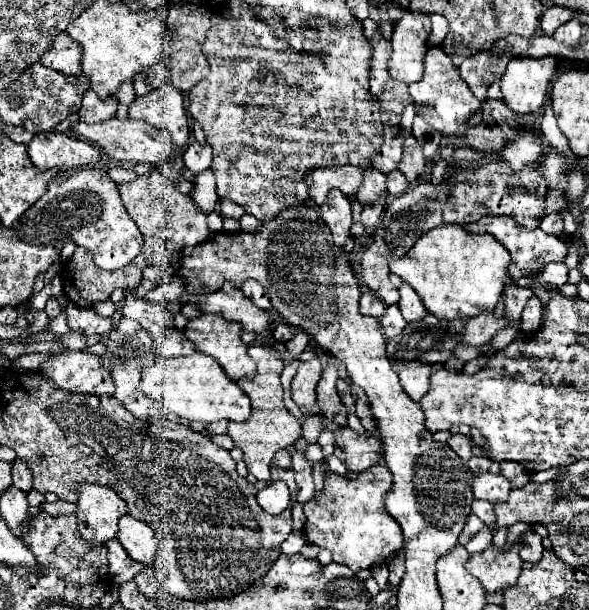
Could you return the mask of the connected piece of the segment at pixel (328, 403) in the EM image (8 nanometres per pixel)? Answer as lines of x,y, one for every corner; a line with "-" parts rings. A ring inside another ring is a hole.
327,365
323,371
323,377
317,385
317,405
321,409
321,415
335,421
339,427
347,425
347,407
341,403
335,383
337,383
337,367

